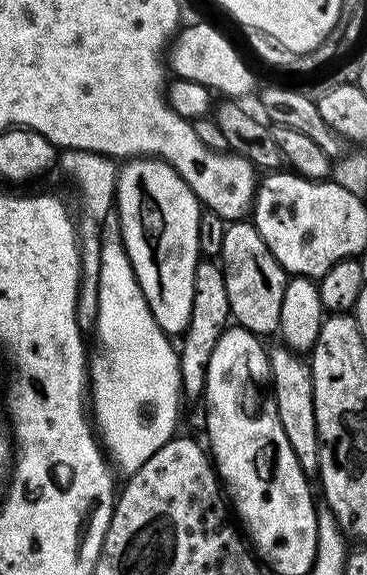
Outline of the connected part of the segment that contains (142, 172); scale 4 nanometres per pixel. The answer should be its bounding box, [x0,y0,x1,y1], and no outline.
[114,157,201,335]

